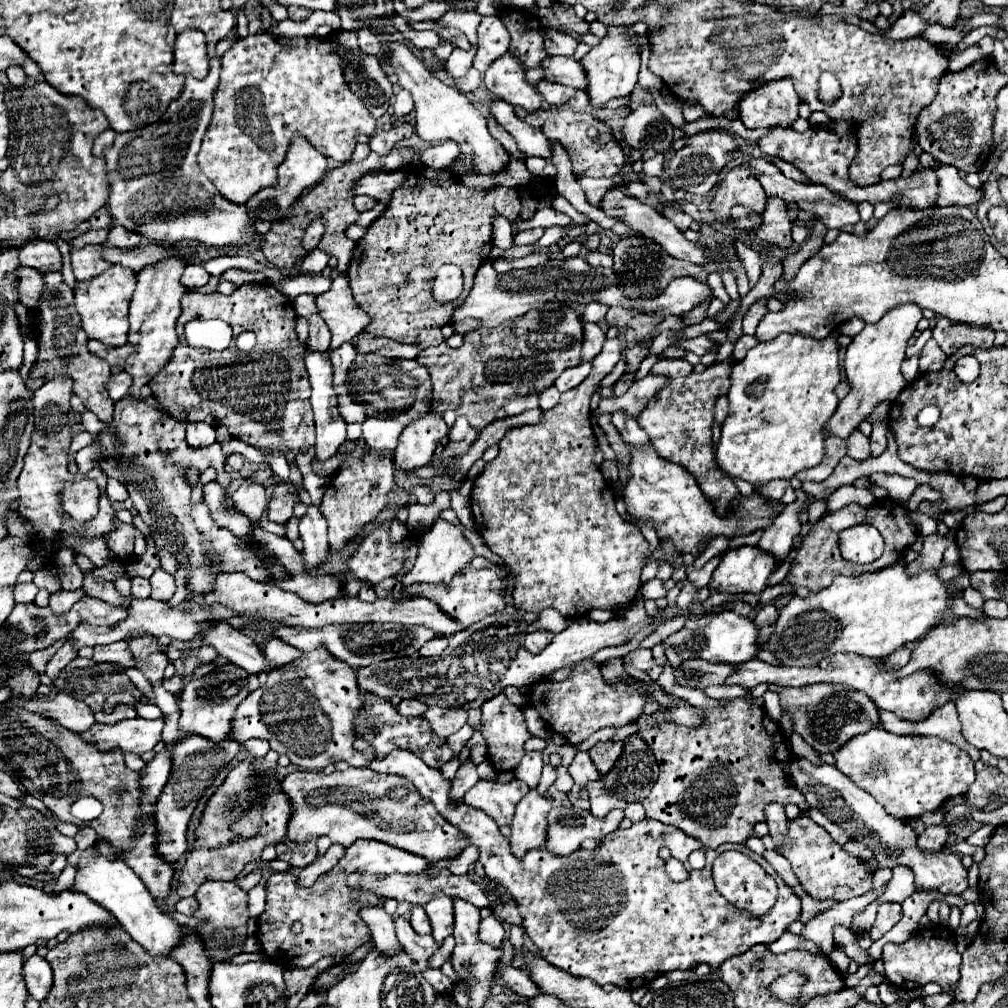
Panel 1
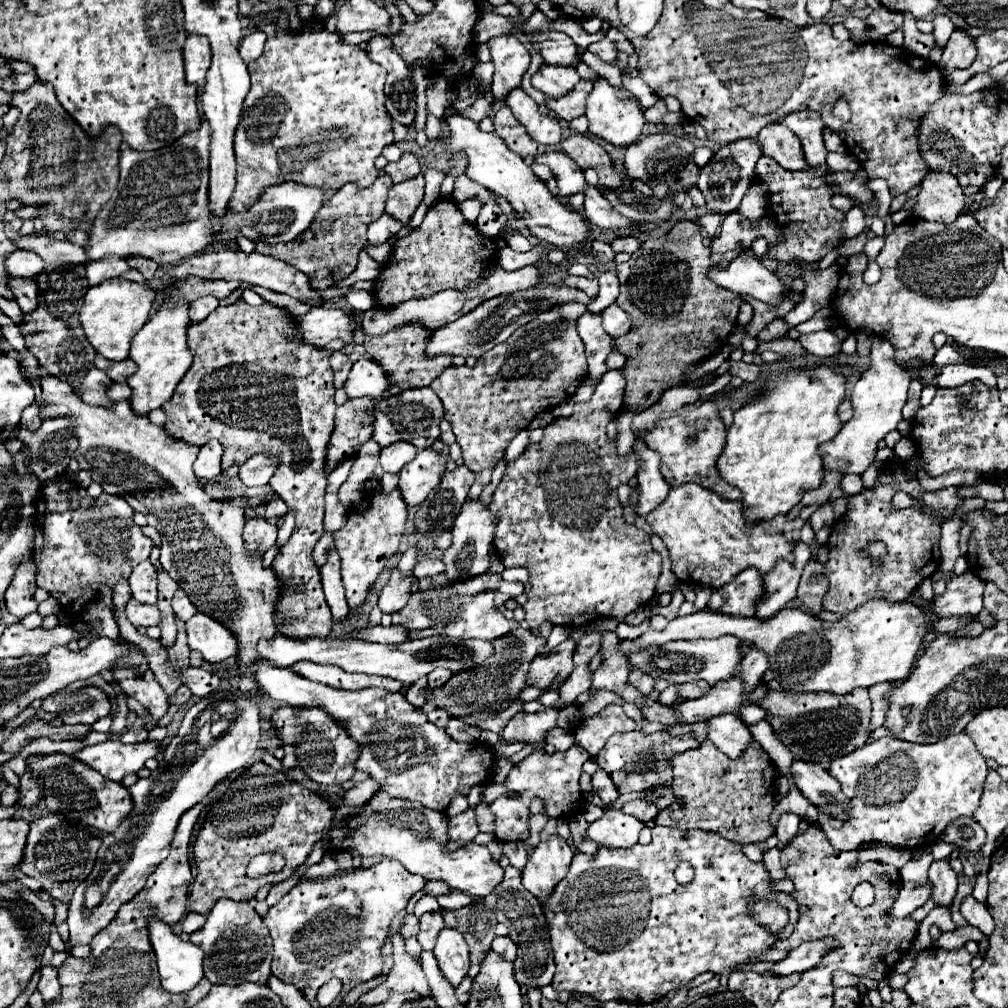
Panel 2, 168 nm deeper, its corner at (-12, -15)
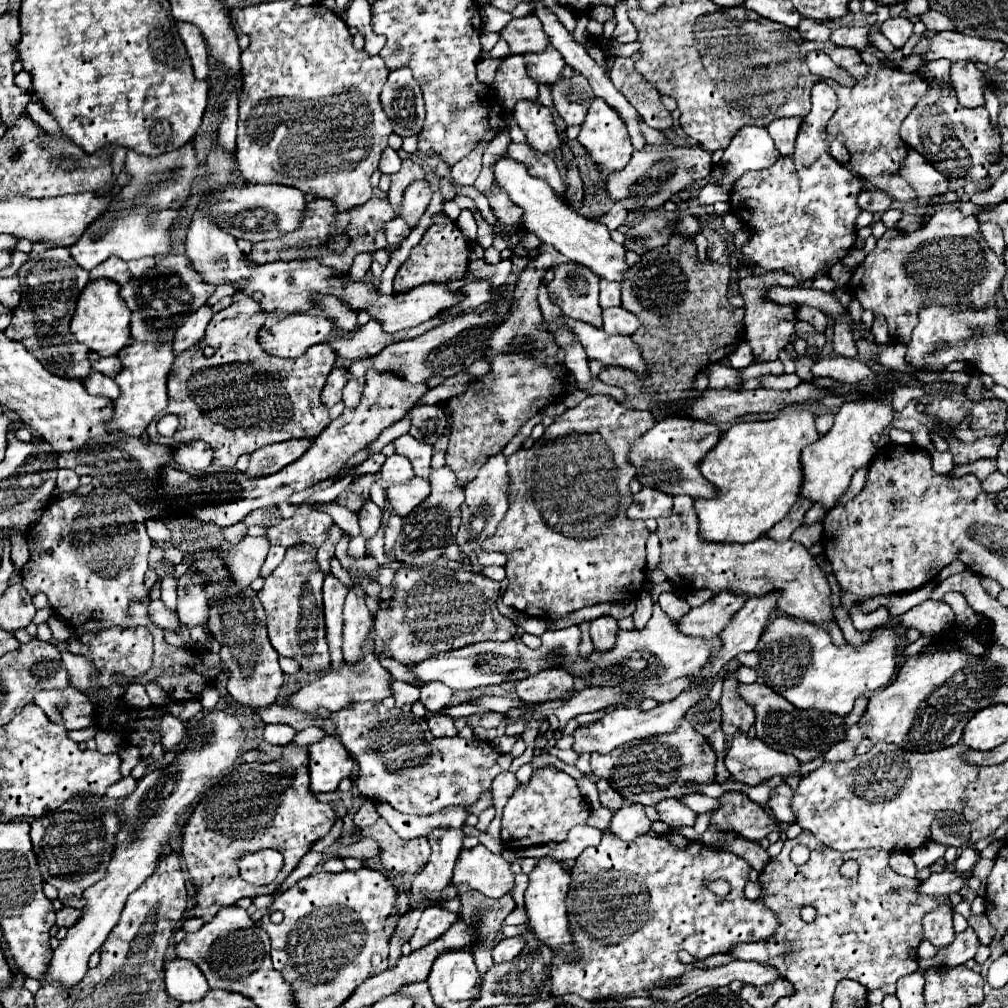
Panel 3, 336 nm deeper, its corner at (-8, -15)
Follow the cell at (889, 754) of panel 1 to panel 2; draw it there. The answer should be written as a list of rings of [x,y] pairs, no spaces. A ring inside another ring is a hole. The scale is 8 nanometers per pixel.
[[[958,733],[932,745],[882,737],[836,759],[828,773],[840,781],[852,803],[850,819],[842,823],[820,813],[818,825],[836,849],[852,851],[872,841],[906,849],[930,847],[952,819],[974,815],[988,769],[972,739]]]

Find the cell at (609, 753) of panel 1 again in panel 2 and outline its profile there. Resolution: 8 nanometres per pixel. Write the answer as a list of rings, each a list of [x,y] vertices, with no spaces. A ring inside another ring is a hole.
[[[640,731],[616,733],[608,739],[604,749],[596,755],[596,763],[600,769],[604,769],[612,777],[618,793],[644,791],[656,783],[658,785],[670,785],[672,783],[672,771],[670,771],[670,767],[664,767],[664,759],[668,759],[670,755],[674,755],[678,751],[694,749],[698,745],[700,743],[694,737],[682,741],[682,739],[672,737],[668,731],[656,731],[652,735],[644,735]]]

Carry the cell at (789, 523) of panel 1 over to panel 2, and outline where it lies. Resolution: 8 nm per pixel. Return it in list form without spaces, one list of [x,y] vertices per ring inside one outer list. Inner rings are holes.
[[[798,541],[792,549],[794,561],[776,561],[774,569],[764,575],[764,597],[756,605],[756,617],[766,619],[776,615],[790,599],[796,597],[796,587],[802,577],[804,565],[812,557],[808,545]]]

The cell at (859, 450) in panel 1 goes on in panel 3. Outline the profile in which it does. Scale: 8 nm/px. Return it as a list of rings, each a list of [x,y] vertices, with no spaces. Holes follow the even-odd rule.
[[[924,601],[922,605],[906,611],[896,621],[904,629],[918,629],[924,637],[934,637],[954,623],[954,611],[942,601]]]

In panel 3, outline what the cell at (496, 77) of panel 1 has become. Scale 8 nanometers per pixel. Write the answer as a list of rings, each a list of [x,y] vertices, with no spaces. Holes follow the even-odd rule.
[[[518,101],[514,117],[526,135],[526,143],[532,149],[540,153],[552,153],[560,147],[552,113],[548,107],[532,101]]]

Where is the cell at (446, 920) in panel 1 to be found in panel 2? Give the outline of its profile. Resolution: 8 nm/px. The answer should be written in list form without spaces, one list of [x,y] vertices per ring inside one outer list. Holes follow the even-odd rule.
[[[444,927],[440,935],[436,937],[434,955],[438,959],[438,965],[444,973],[444,977],[456,987],[468,973],[468,945],[460,931],[452,927]]]

